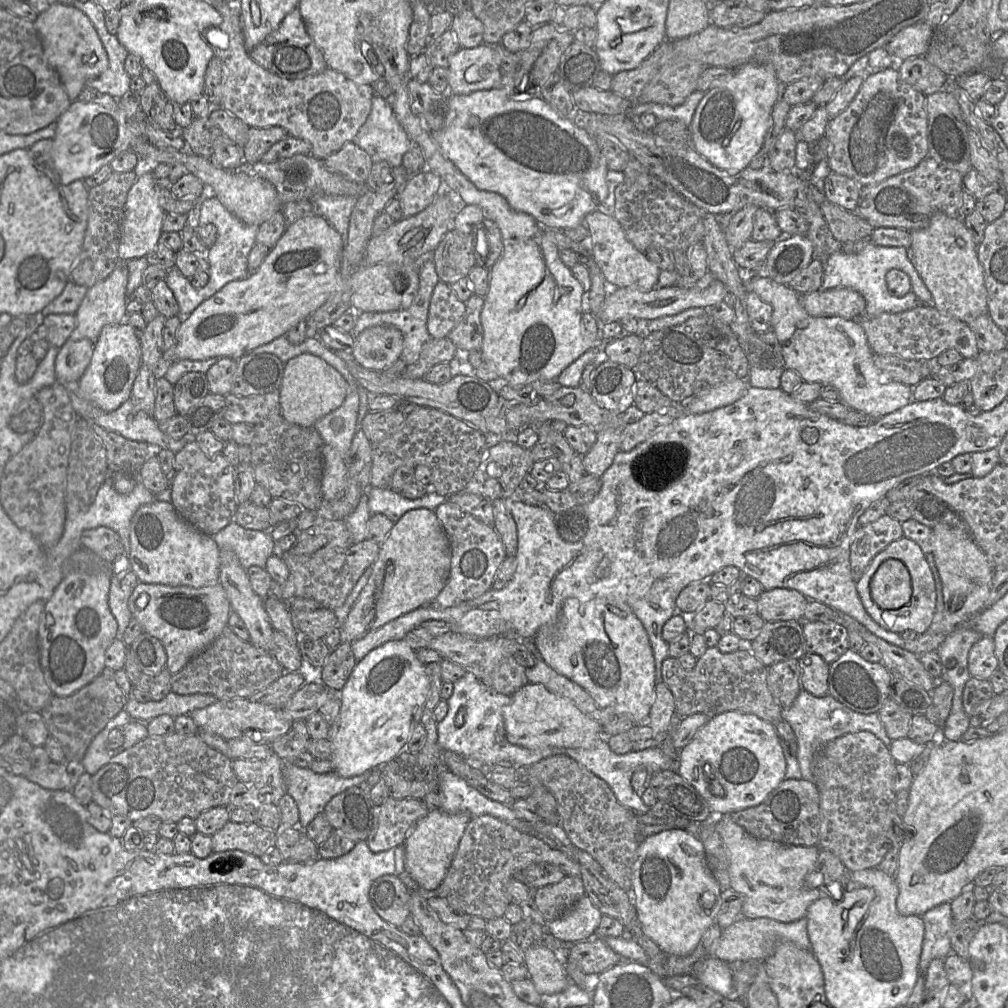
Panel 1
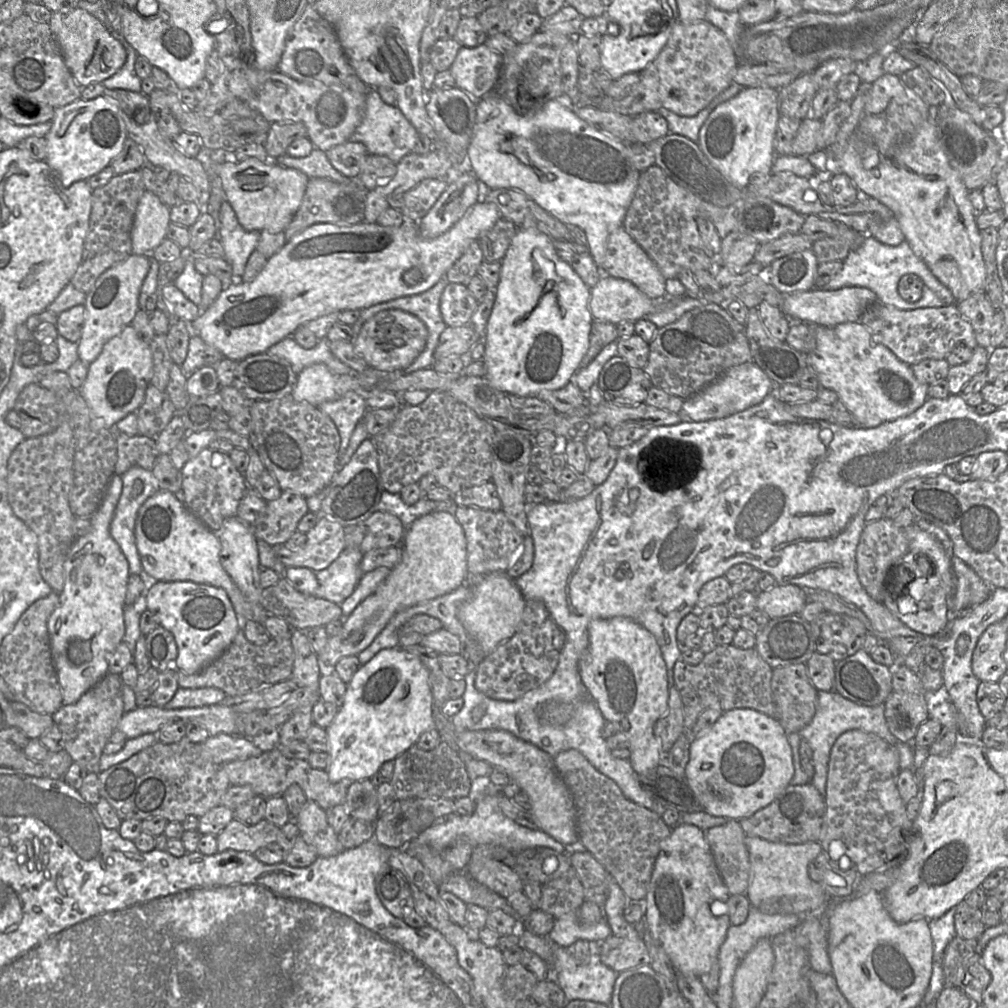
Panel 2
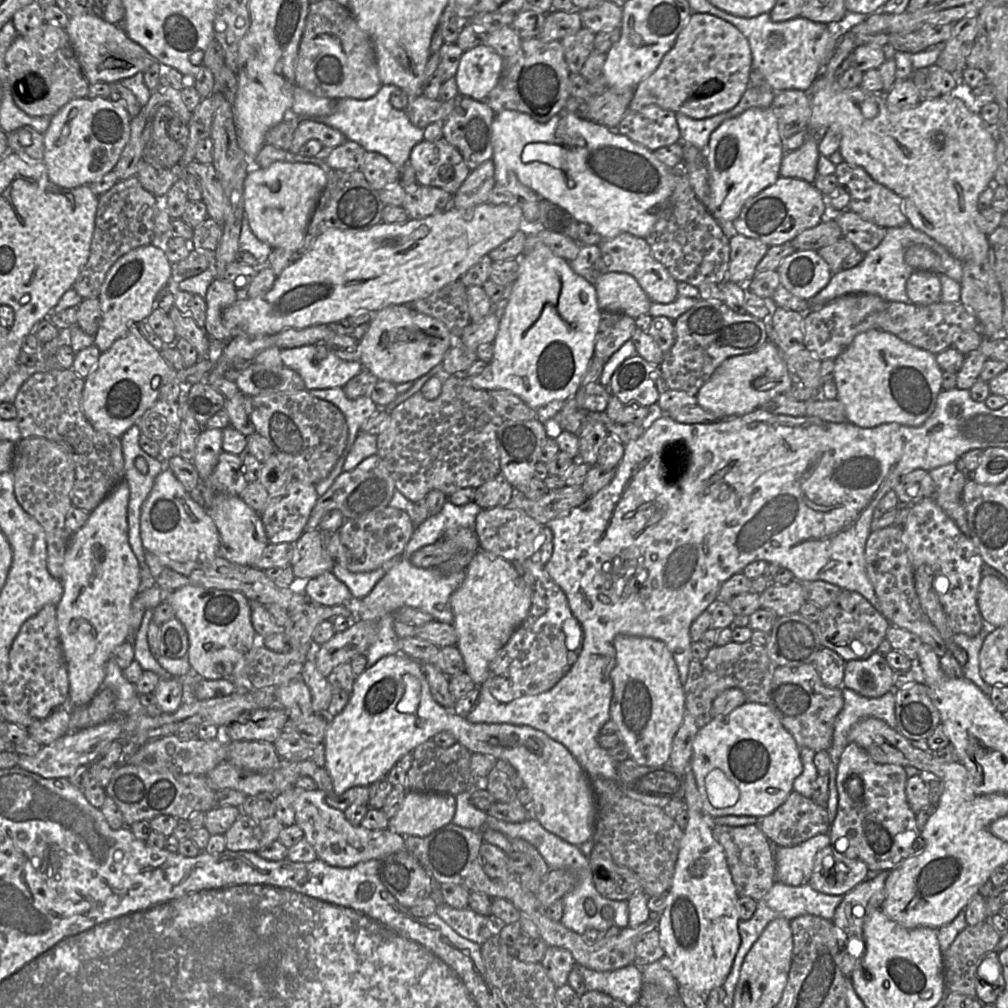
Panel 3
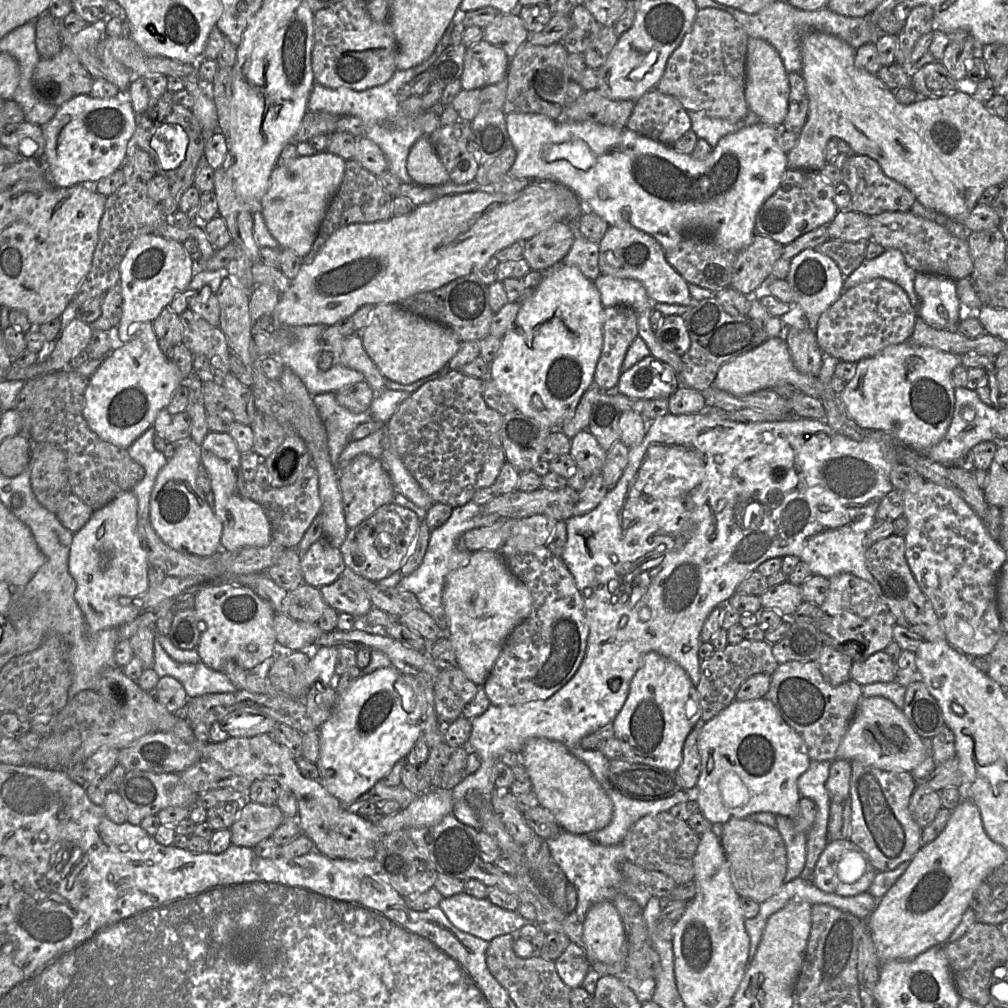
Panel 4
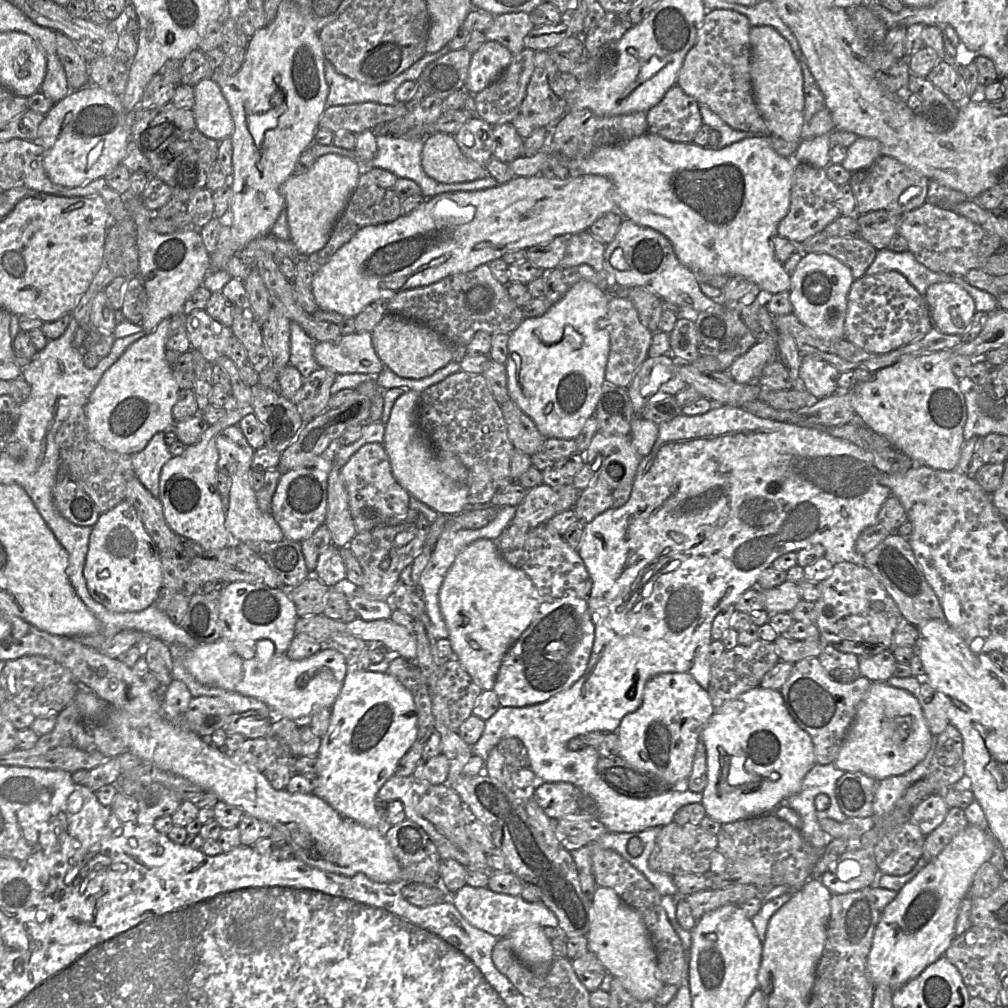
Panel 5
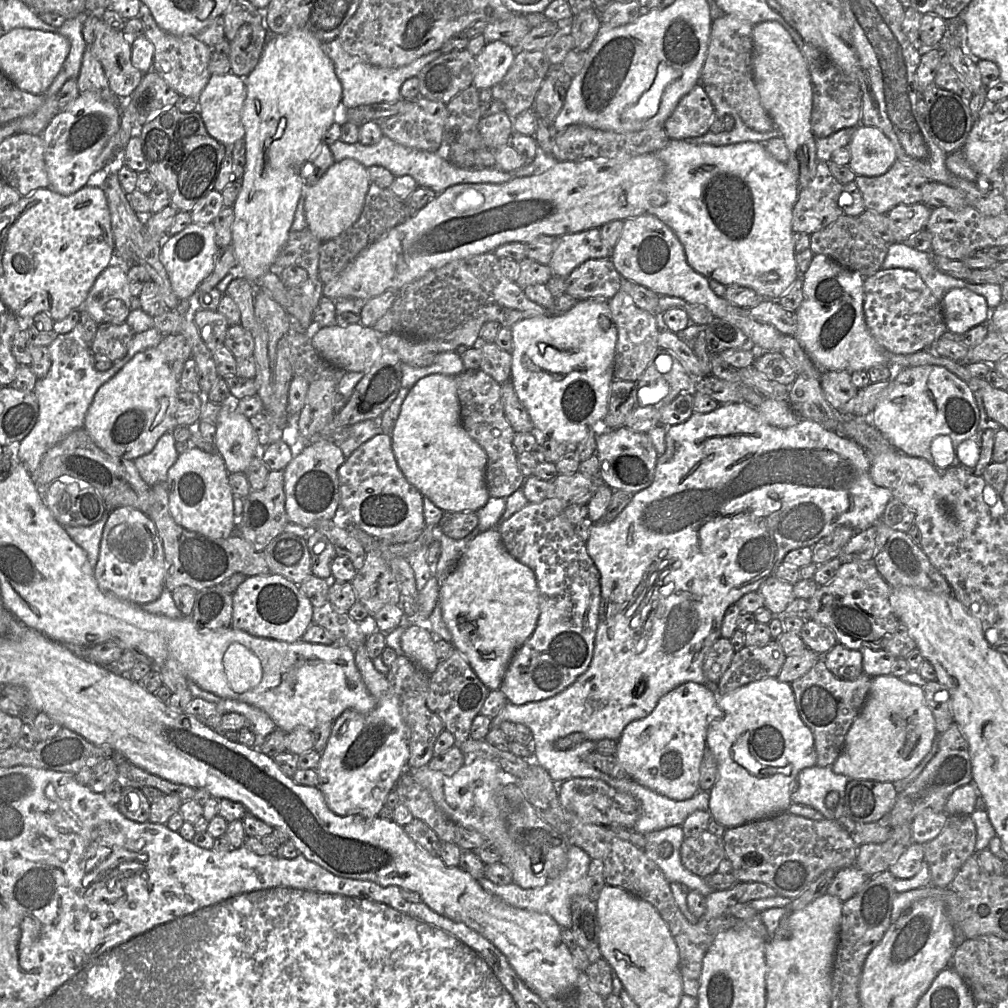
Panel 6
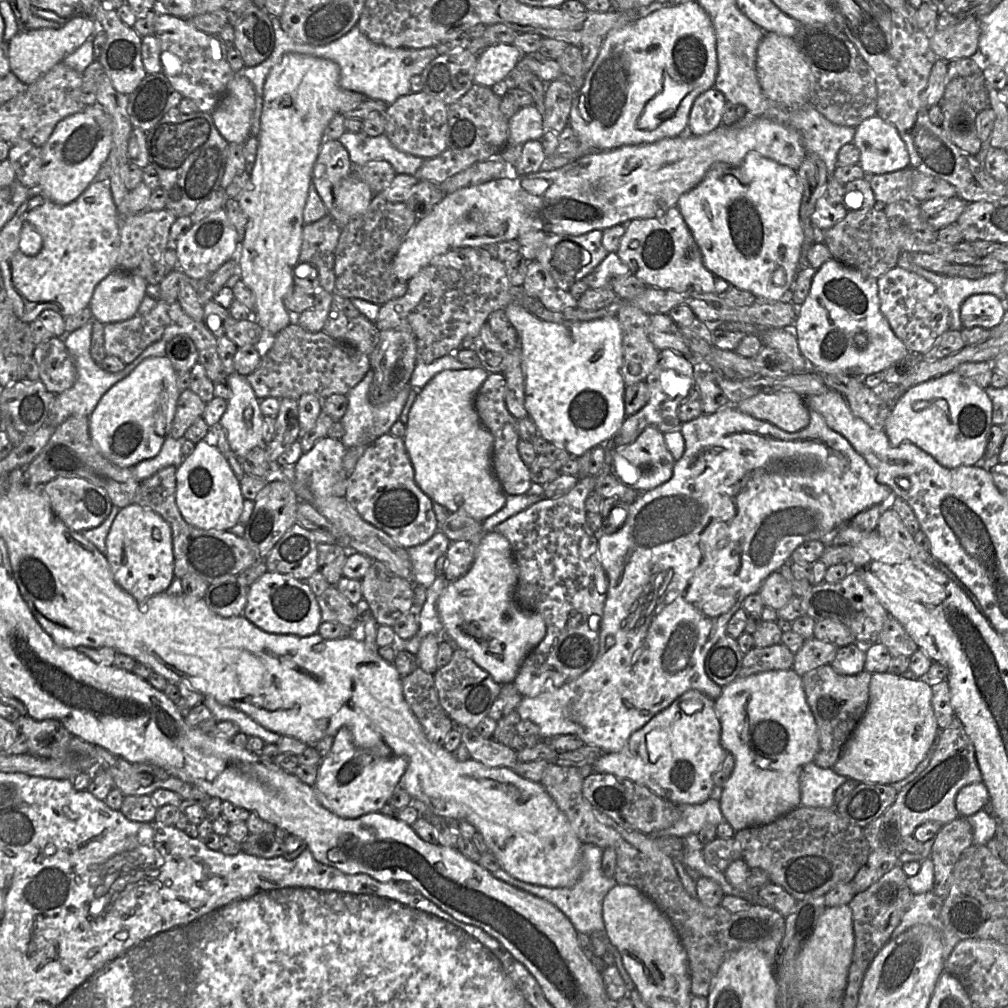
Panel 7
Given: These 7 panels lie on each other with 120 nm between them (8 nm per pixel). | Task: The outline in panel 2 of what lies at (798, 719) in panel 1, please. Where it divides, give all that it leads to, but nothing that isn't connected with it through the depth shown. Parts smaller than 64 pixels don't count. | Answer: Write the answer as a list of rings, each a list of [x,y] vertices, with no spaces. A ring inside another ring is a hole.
[[[835,690],[818,691],[815,715],[799,734],[808,742],[813,751],[814,775],[811,777],[810,783],[818,789],[823,797],[826,792],[828,763],[832,746],[841,734],[849,730],[874,733],[893,746],[898,743],[898,739],[890,732],[887,725],[884,703],[877,706],[864,706],[843,697]]]

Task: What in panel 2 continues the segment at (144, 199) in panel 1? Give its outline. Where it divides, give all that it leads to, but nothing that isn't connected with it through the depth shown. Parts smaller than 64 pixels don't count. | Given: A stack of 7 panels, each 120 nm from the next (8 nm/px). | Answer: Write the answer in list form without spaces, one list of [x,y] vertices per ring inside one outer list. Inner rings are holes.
[[[145,190],[135,212],[132,254],[152,257],[151,252],[166,238],[170,223],[170,208]]]

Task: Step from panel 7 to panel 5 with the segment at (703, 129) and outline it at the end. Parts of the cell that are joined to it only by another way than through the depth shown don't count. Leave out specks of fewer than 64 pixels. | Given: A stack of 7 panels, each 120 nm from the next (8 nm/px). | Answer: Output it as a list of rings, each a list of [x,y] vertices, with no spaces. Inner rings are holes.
[[[677,85],[646,116],[649,133],[673,142],[691,143],[703,125],[699,102]]]

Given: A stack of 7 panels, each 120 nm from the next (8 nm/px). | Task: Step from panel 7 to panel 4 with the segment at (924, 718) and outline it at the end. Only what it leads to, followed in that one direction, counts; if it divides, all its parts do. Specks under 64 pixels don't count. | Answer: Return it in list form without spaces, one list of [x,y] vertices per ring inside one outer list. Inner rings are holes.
[[[881,696],[862,697],[836,756],[860,761],[884,771],[911,772],[927,757],[923,739],[909,724],[901,708]]]

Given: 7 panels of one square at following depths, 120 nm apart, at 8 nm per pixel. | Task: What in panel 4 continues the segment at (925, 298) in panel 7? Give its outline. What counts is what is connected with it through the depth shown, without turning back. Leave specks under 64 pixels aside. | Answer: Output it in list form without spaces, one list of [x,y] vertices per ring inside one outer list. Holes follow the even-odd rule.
[[[875,278],[844,291],[840,298],[819,316],[814,334],[824,355],[839,361],[857,363],[876,355],[890,345],[908,341],[914,332],[918,317],[917,310],[911,305],[903,288],[888,279]]]

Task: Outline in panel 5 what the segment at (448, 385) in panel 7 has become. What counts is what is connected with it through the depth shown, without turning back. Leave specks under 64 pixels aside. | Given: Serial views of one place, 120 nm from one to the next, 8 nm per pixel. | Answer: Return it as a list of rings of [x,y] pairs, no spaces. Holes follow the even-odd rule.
[[[408,390],[395,401],[388,421],[385,424],[383,446],[389,457],[392,474],[395,480],[413,497],[431,507],[439,514],[458,515],[469,508],[468,488],[466,485],[467,468],[459,459],[450,453],[436,456],[432,448],[424,441],[418,426],[420,393]]]

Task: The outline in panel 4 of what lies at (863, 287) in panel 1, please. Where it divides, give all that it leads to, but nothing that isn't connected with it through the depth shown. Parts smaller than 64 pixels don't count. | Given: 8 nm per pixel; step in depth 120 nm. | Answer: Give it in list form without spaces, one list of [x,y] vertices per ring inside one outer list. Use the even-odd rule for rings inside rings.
[[[893,248],[862,264],[845,278],[843,290],[846,291],[860,283],[875,278],[885,278],[899,285],[907,293],[911,305],[919,309],[919,297],[914,290],[914,280],[917,271],[907,265],[903,254]]]

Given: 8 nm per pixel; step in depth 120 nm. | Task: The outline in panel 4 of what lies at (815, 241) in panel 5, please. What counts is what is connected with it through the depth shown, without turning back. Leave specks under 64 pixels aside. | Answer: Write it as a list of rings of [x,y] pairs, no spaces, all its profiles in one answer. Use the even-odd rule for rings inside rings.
[[[827,240],[814,249],[834,260],[846,278],[865,260],[866,247],[864,241]]]

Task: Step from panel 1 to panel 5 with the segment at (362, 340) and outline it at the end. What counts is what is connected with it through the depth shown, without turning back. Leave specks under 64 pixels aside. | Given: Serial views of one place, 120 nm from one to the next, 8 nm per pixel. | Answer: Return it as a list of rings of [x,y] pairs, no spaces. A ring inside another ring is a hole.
[[[387,313],[371,331],[373,347],[383,365],[400,377],[421,379],[456,360],[457,346],[432,328]]]

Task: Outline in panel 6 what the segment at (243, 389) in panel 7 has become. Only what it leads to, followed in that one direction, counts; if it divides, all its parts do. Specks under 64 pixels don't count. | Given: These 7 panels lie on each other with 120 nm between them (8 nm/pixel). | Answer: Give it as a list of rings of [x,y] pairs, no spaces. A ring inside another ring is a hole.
[[[230,394],[221,404],[222,408],[217,419],[216,448],[224,460],[227,471],[231,474],[245,473],[251,460],[259,453],[257,435],[249,418],[237,411],[239,399]]]

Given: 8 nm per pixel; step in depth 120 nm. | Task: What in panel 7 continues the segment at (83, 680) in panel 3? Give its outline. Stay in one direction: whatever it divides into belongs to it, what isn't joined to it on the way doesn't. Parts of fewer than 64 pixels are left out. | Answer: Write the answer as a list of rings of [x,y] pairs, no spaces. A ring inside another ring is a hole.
[[[131,504],[119,511],[106,538],[105,556],[117,585],[137,600],[165,592],[175,579],[171,527],[140,505]]]

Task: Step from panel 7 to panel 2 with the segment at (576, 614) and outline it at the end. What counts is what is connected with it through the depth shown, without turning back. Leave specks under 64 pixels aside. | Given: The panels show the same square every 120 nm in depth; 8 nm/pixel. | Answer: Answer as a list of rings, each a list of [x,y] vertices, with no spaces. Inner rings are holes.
[[[527,600],[516,633],[483,656],[474,668],[475,686],[496,700],[512,701],[545,682],[557,667],[566,636],[539,600]]]

